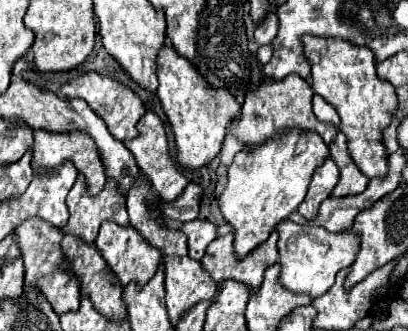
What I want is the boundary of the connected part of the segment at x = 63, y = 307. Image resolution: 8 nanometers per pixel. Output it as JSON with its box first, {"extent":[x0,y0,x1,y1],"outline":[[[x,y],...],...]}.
{"extent":[16,218,80,314],"outline":[[[28,218],[28,222],[16,228],[16,242],[22,250],[26,268],[24,284],[38,284],[56,314],[64,314],[80,306],[80,282],[72,278],[72,270],[68,270],[68,262],[64,262],[64,252],[60,250],[62,238],[62,230],[56,230],[56,226],[48,226],[48,222],[40,222],[40,218]]]}

